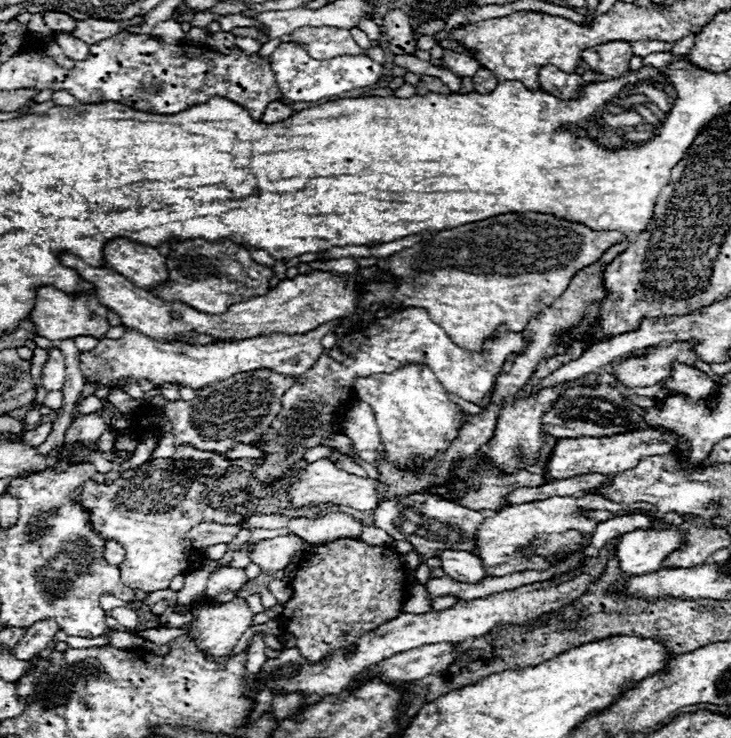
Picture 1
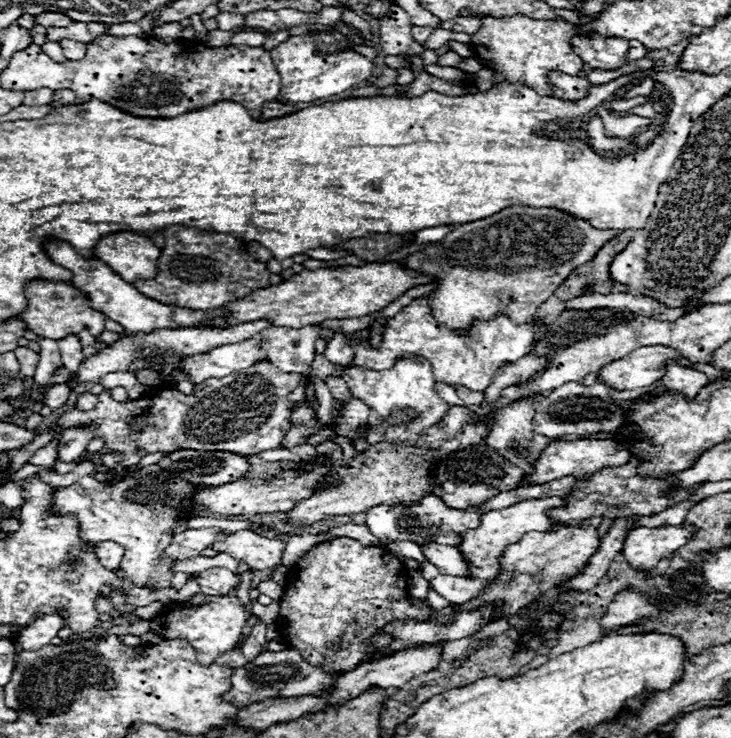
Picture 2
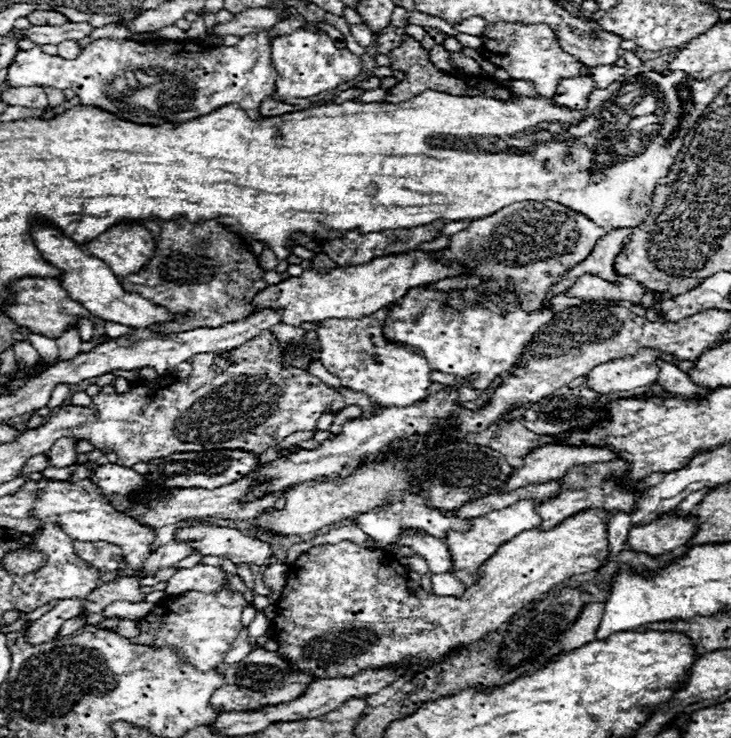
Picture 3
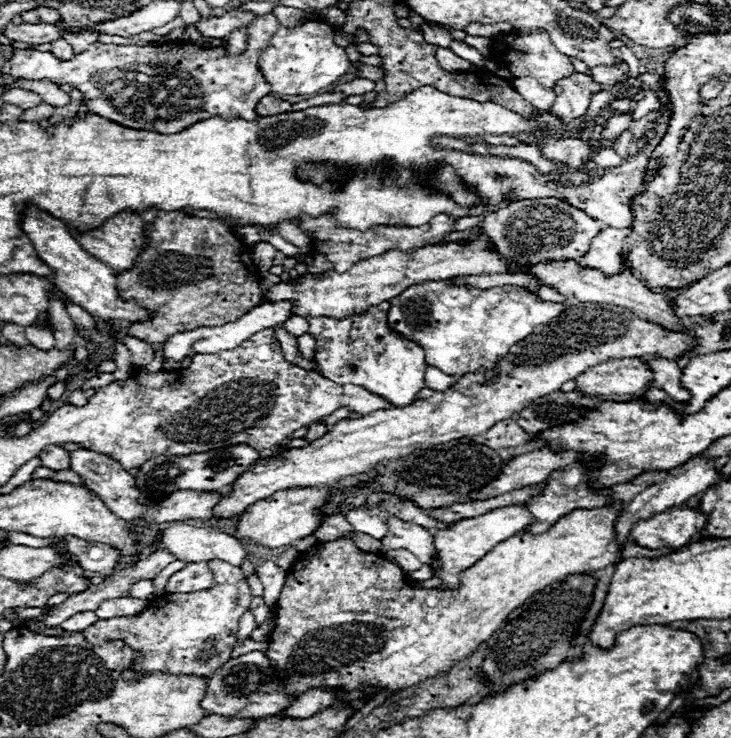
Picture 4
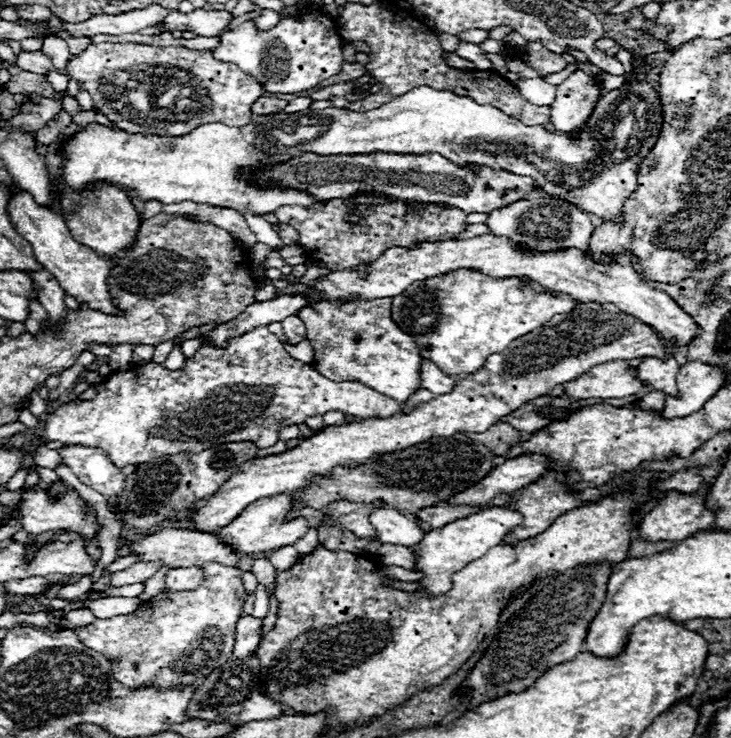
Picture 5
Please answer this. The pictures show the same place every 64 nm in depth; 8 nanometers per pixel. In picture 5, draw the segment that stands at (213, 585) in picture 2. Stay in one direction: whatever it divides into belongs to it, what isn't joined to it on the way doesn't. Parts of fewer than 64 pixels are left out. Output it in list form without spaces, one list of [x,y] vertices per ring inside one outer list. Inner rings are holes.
[[[172,568],[166,574],[166,588],[170,588],[170,590],[192,590],[200,584],[200,580],[202,580],[200,568],[188,568],[188,570]]]

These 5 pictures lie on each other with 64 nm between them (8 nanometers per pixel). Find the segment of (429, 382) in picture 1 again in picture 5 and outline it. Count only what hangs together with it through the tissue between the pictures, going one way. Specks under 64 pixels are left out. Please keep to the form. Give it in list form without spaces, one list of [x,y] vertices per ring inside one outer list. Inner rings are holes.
[[[378,298],[378,300],[362,300],[362,302],[348,302],[348,304],[328,304],[318,302],[300,310],[298,318],[306,326],[306,338],[312,342],[314,348],[314,362],[312,366],[330,380],[358,380],[380,394],[406,402],[410,394],[420,388],[420,350],[414,340],[404,334],[396,322],[392,320],[392,298]]]

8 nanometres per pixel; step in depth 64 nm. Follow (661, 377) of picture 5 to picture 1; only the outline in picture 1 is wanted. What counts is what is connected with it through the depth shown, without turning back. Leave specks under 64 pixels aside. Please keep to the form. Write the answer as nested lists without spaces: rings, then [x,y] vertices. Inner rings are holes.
[[[672,364],[672,374],[664,380],[664,386],[674,394],[684,394],[692,400],[708,400],[710,392],[714,390],[714,380],[686,364]]]

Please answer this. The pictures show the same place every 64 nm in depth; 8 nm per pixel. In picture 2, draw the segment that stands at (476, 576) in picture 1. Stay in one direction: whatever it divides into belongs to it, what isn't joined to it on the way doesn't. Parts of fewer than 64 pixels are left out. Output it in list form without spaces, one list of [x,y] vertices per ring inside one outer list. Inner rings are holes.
[[[428,542],[426,546],[420,546],[420,550],[426,556],[426,560],[438,568],[440,574],[466,576],[468,566],[466,566],[466,560],[462,558],[462,554],[458,552],[458,548],[446,546],[446,544]]]

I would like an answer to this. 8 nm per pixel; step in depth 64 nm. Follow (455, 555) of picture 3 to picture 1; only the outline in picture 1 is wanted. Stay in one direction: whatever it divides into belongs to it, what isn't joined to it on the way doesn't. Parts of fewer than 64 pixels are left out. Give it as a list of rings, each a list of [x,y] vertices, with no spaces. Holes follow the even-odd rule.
[[[586,494],[580,498],[562,498],[562,496],[552,496],[546,500],[534,500],[534,502],[524,502],[524,504],[514,504],[508,506],[500,512],[494,512],[492,516],[484,518],[484,522],[476,528],[476,548],[474,548],[474,556],[478,556],[482,560],[482,564],[486,564],[486,574],[488,576],[506,576],[512,572],[520,572],[520,570],[548,570],[550,562],[542,560],[542,558],[520,558],[514,554],[514,550],[518,546],[526,546],[534,534],[560,534],[566,530],[578,530],[584,536],[592,536],[594,528],[596,528],[596,520],[590,520],[586,516],[582,516],[578,510],[612,510],[618,512],[622,510],[620,506],[616,506],[616,502],[608,502],[606,498],[594,496],[594,494]]]

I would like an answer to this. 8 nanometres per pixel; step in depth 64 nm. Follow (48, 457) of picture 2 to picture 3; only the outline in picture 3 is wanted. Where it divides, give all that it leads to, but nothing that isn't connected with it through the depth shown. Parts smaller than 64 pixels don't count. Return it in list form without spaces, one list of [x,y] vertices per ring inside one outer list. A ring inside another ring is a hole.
[[[36,454],[36,456],[32,456],[32,458],[26,462],[26,466],[20,470],[18,476],[30,476],[30,474],[34,474],[34,472],[44,470],[46,466],[48,466],[46,454]]]

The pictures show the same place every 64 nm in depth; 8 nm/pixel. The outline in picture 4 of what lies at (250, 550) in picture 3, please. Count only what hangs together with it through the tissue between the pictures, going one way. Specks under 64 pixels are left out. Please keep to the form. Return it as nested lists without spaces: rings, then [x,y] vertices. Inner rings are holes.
[[[172,522],[162,534],[160,534],[160,548],[168,550],[176,560],[180,562],[208,562],[208,560],[224,560],[232,566],[240,566],[248,554],[244,544],[234,538],[232,534],[220,530],[220,528],[194,528],[184,522]]]

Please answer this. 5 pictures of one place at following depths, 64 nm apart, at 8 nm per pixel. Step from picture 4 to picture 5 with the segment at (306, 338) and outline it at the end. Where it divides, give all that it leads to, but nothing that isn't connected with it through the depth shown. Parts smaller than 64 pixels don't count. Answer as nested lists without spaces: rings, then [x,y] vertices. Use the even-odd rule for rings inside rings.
[[[306,338],[297,345],[287,345],[286,349],[292,358],[305,364],[309,364],[314,361],[314,350],[312,348],[312,344],[310,340]]]

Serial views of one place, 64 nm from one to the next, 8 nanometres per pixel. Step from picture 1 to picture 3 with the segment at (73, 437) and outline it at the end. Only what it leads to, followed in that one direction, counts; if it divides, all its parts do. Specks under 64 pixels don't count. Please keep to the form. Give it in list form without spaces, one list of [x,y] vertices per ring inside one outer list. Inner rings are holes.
[[[60,438],[60,442],[54,442],[50,446],[50,450],[46,452],[46,458],[48,458],[50,466],[54,466],[54,468],[72,466],[74,460],[76,460],[74,444],[76,444],[76,440],[72,440],[72,438]]]

